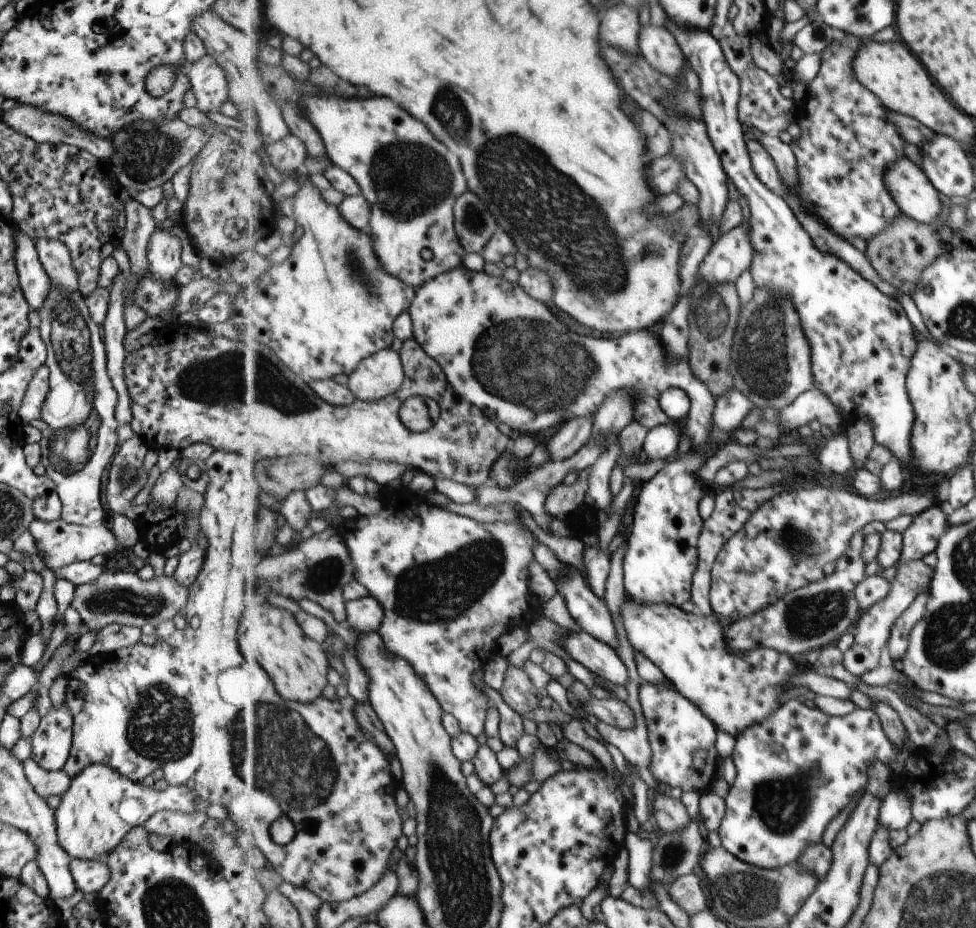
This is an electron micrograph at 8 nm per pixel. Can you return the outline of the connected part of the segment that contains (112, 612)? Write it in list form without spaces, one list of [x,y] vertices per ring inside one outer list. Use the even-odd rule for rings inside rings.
[[[106,568],[92,582],[74,586],[71,606],[79,614],[81,623],[90,631],[99,631],[110,624],[119,624],[141,628],[144,624],[155,627],[159,623],[171,620],[180,613],[187,602],[189,587],[179,586],[173,576],[161,574],[151,580],[141,580],[133,572],[122,572]]]

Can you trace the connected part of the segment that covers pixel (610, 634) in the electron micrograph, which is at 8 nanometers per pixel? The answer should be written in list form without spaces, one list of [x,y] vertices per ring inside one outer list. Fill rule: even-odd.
[[[569,566],[567,574],[560,577],[556,584],[558,592],[565,596],[570,614],[578,623],[579,629],[616,650],[617,630],[607,604],[593,592],[583,574],[577,568]]]

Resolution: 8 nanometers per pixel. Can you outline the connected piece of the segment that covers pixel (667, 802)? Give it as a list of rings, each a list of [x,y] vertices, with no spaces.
[[[657,792],[651,801],[651,808],[653,811],[650,816],[659,833],[677,832],[677,830],[684,830],[685,826],[691,824],[689,822],[691,814],[681,799],[677,800]]]

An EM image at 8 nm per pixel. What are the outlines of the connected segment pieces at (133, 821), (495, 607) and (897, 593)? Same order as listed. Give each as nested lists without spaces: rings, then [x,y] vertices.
[[[89,764],[77,776],[70,778],[67,792],[53,809],[56,838],[59,847],[71,858],[103,859],[129,830],[143,825],[155,812],[181,810],[193,813],[195,792],[187,786],[167,785],[163,790],[144,786],[121,776],[109,766]]]
[[[387,500],[381,512],[375,512],[369,515],[358,514],[352,521],[352,526],[347,528],[342,526],[342,535],[345,543],[349,546],[349,552],[351,552],[353,564],[355,564],[355,579],[359,580],[369,590],[369,595],[379,600],[379,603],[383,606],[385,616],[379,632],[389,650],[413,664],[413,668],[419,672],[421,678],[428,684],[429,689],[436,696],[437,701],[444,708],[444,711],[453,714],[459,720],[464,733],[471,734],[480,740],[485,740],[485,720],[488,718],[488,712],[491,708],[499,710],[499,714],[501,715],[500,736],[502,742],[507,747],[515,748],[517,742],[519,742],[519,738],[525,732],[525,728],[523,728],[523,716],[509,707],[509,704],[505,703],[501,693],[491,688],[489,684],[483,684],[483,688],[479,688],[475,684],[475,672],[479,668],[485,670],[485,666],[488,666],[488,663],[499,654],[499,650],[496,647],[505,634],[511,633],[514,629],[528,629],[541,616],[542,604],[539,603],[537,596],[529,588],[529,564],[531,564],[532,560],[535,560],[533,557],[535,556],[533,554],[533,548],[540,543],[538,539],[519,523],[495,522],[494,524],[487,524],[487,522],[477,522],[473,518],[436,507],[429,502],[419,504],[419,506],[415,504],[412,507],[408,505],[397,507],[394,501]]]
[[[921,559],[903,562],[903,564],[898,565],[896,568],[898,573],[892,581],[889,595],[884,600],[877,602],[872,608],[869,608],[864,615],[860,616],[855,630],[852,631],[854,641],[851,647],[844,652],[843,664],[853,676],[863,676],[863,674],[867,674],[867,672],[871,672],[871,670],[879,667],[883,648],[888,646],[891,630],[895,626],[895,622],[899,620],[899,616],[909,608],[909,604],[919,594],[928,592],[933,572]]]

